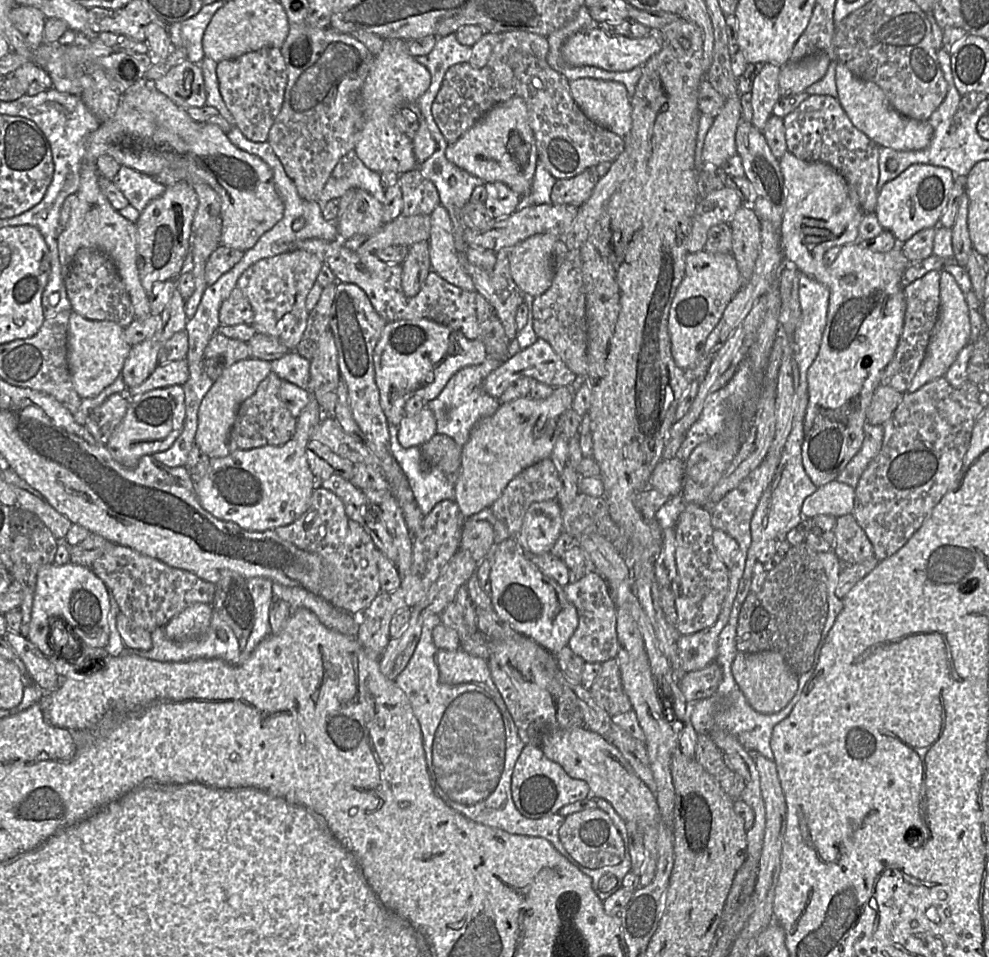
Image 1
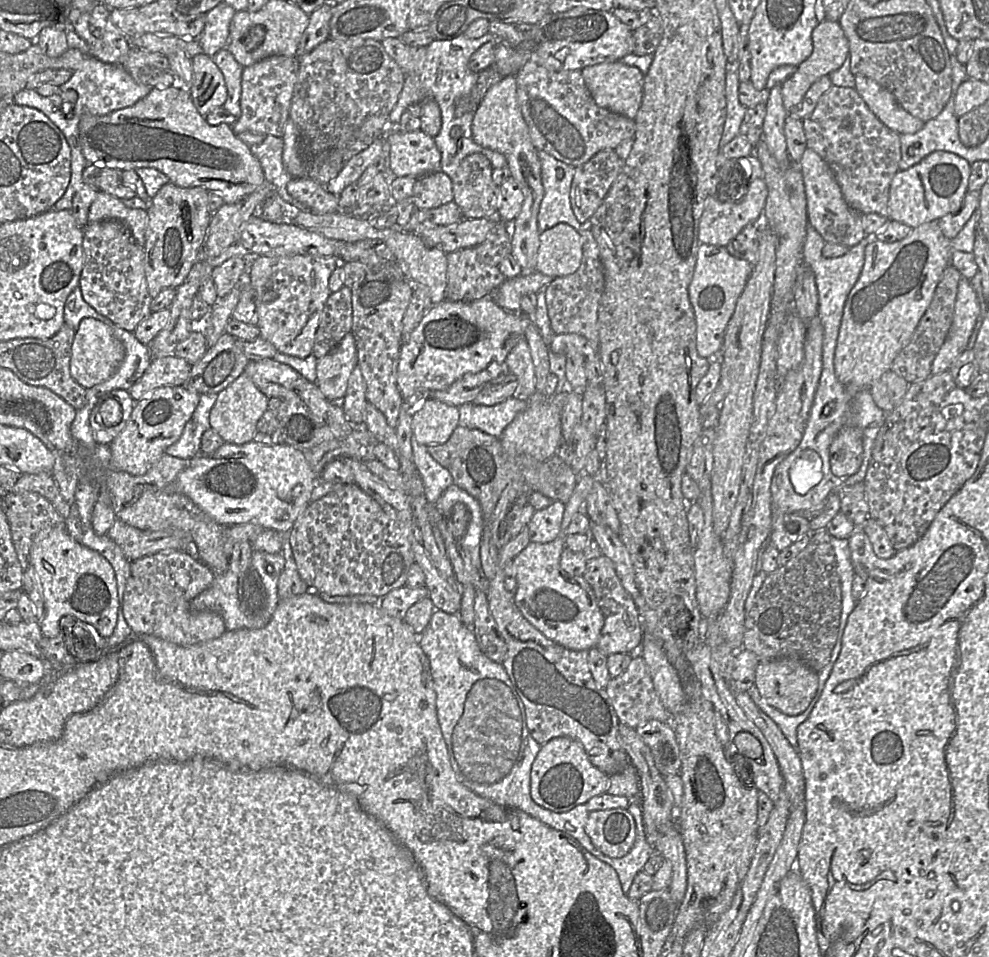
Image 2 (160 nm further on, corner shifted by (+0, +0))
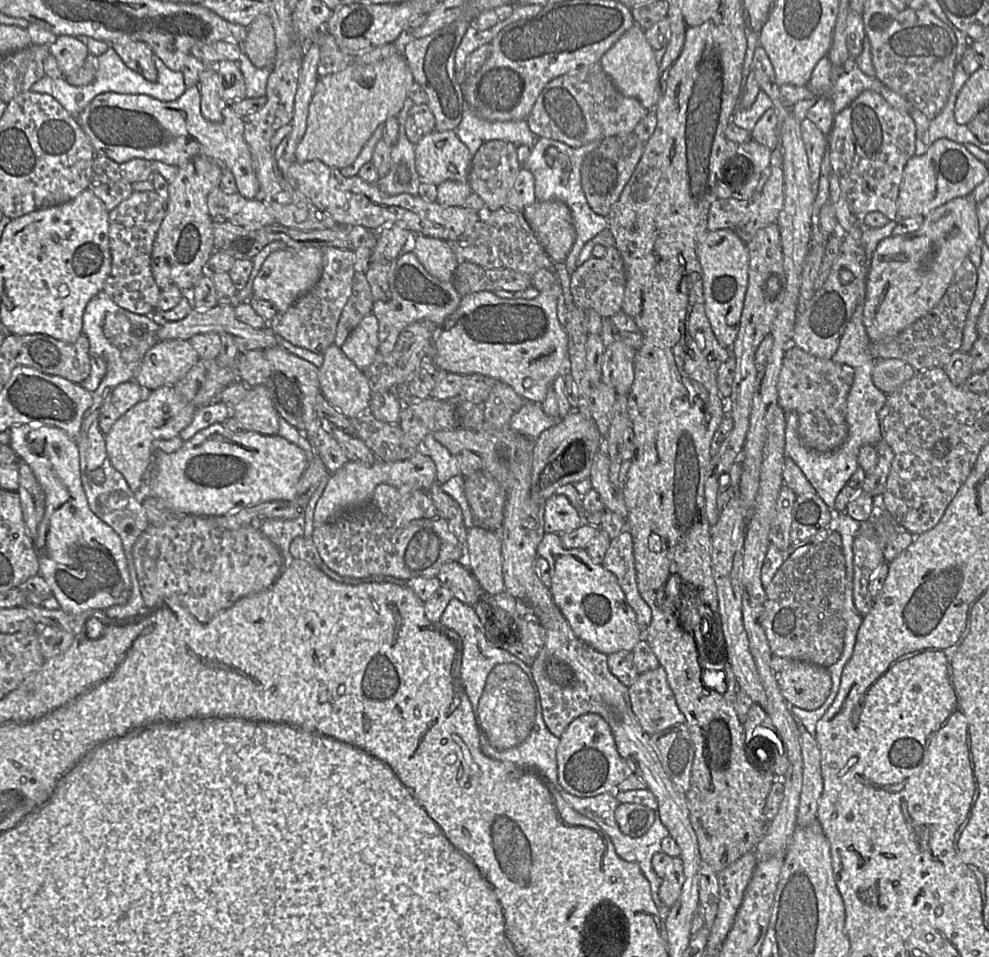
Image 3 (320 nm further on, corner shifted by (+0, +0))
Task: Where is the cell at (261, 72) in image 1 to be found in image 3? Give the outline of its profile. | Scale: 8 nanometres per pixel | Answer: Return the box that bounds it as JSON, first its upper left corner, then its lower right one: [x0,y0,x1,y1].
[242,59,346,232]

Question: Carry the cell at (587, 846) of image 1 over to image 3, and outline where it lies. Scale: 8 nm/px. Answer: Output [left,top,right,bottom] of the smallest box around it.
[615,803,656,837]

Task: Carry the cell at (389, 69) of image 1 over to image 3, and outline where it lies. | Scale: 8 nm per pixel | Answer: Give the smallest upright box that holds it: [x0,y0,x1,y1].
[415,130,472,185]

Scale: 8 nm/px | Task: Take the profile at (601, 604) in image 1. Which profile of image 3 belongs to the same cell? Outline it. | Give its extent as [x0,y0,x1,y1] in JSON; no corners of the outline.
[601,531,652,635]

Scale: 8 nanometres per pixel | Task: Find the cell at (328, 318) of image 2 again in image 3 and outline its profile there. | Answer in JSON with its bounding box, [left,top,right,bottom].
[334,272,374,346]

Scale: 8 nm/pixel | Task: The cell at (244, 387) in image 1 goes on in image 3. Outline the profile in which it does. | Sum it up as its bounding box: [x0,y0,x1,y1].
[230,385,280,436]

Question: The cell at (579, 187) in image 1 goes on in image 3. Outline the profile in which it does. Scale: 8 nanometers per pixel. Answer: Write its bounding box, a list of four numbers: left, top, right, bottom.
[581,131,645,217]

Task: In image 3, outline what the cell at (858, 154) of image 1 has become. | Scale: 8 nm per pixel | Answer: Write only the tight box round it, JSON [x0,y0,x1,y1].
[827,90,915,221]

